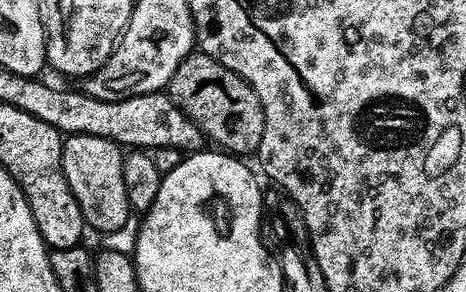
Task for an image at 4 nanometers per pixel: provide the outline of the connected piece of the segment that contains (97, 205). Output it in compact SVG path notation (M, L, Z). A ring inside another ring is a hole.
M69 134L63 140L63 171L83 213L83 221L100 235L121 228L133 214L125 196L124 151L119 143L88 134Z

